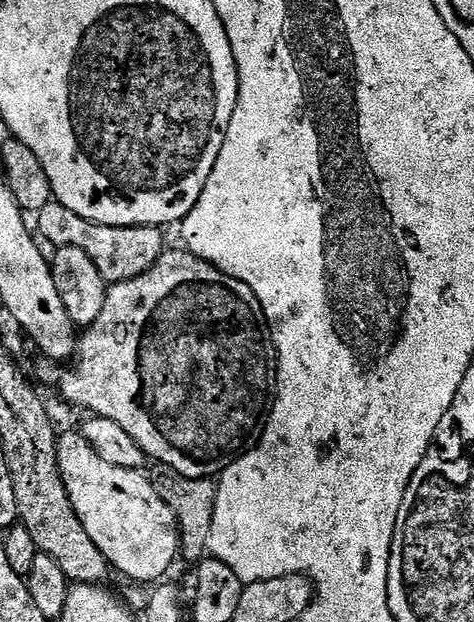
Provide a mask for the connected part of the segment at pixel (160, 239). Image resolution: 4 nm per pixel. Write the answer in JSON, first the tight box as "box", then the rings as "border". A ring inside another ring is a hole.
{"box":[38,201,166,283],"border":[[[59,201],[52,202],[38,214],[40,221],[39,236],[52,244],[52,247],[78,247],[82,251],[86,251],[86,255],[90,255],[90,259],[96,267],[98,267],[105,282],[115,283],[117,281],[129,281],[138,275],[142,275],[146,271],[150,271],[150,267],[154,267],[154,263],[166,251],[164,245],[163,228],[154,225],[131,225],[130,227],[110,227],[109,225],[99,225],[90,219],[84,219],[82,215],[74,215],[74,211],[70,211],[70,207],[61,205]]]}

